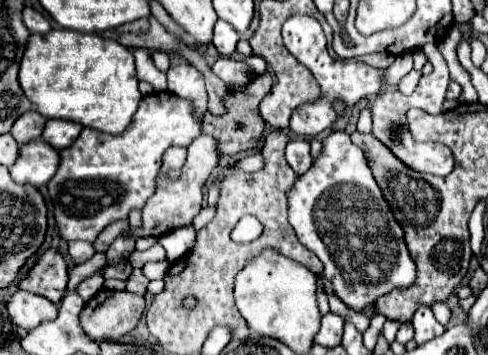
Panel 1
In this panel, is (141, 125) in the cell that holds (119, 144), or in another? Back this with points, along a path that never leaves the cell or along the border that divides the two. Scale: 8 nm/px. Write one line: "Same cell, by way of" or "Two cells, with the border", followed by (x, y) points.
Same cell, by way of (130, 137)

